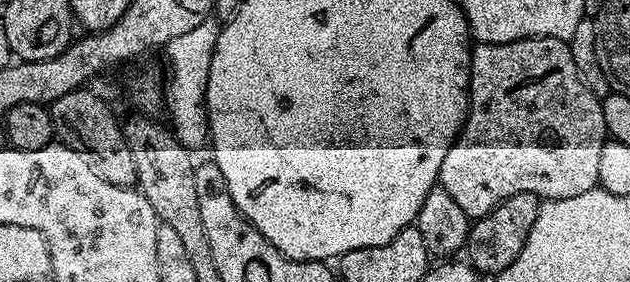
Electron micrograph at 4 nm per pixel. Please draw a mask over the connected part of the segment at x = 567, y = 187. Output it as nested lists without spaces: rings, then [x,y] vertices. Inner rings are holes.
[[[542,37],[541,39],[519,39],[513,43],[476,43],[472,49],[472,64],[470,65],[470,81],[468,82],[468,118],[464,121],[464,127],[460,131],[460,135],[452,143],[450,153],[446,153],[446,161],[442,161],[442,169],[440,170],[439,186],[446,189],[446,193],[450,193],[450,197],[454,197],[456,204],[462,208],[462,213],[468,215],[469,220],[475,221],[481,219],[486,213],[490,213],[502,201],[506,201],[506,197],[514,197],[514,193],[534,193],[542,201],[550,199],[565,199],[566,197],[578,197],[578,193],[586,193],[587,191],[595,191],[598,187],[598,161],[602,154],[602,145],[609,138],[608,126],[604,120],[604,105],[597,96],[580,79],[578,69],[574,65],[574,57],[572,56],[571,46],[565,40],[551,39],[550,37]]]

